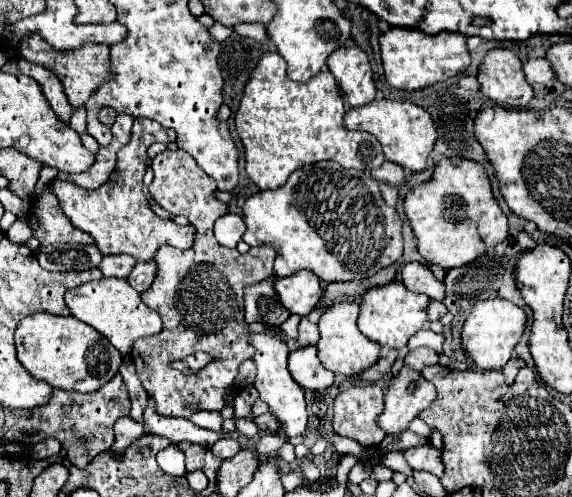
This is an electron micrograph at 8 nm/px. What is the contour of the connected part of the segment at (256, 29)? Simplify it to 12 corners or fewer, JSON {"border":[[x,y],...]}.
{"border":[[237,24],[241,36],[263,40],[267,28],[263,24]]}

